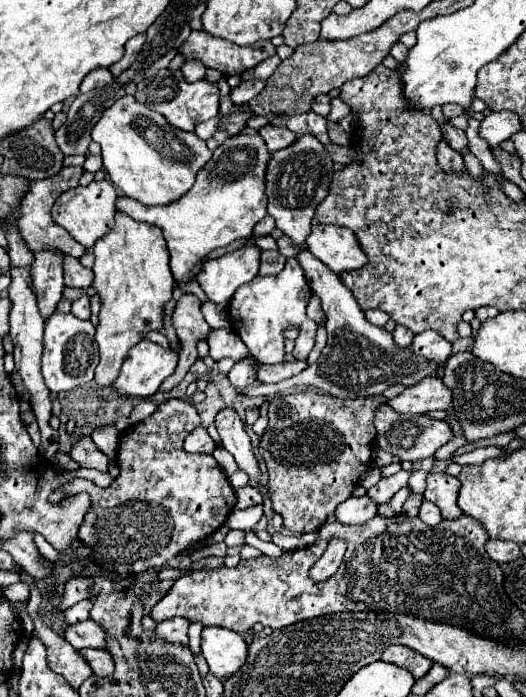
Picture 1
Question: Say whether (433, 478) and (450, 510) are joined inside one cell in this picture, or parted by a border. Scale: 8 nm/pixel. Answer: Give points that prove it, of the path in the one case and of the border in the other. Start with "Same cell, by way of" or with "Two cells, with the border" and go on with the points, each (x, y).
Same cell, by way of (440, 479)

